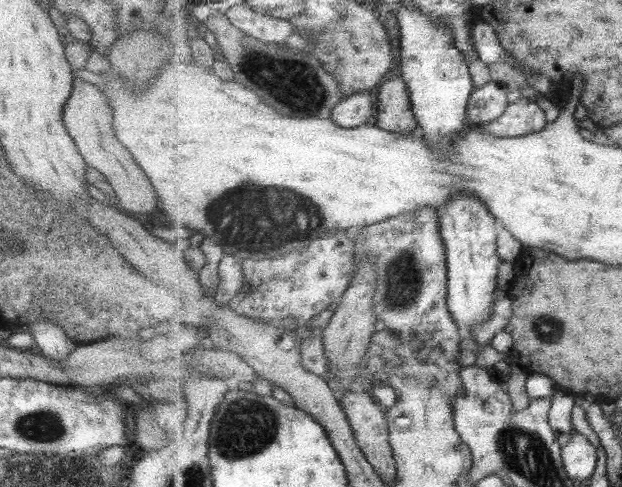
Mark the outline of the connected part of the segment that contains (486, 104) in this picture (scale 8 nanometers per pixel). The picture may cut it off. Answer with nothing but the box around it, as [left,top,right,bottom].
[468,80,509,126]

